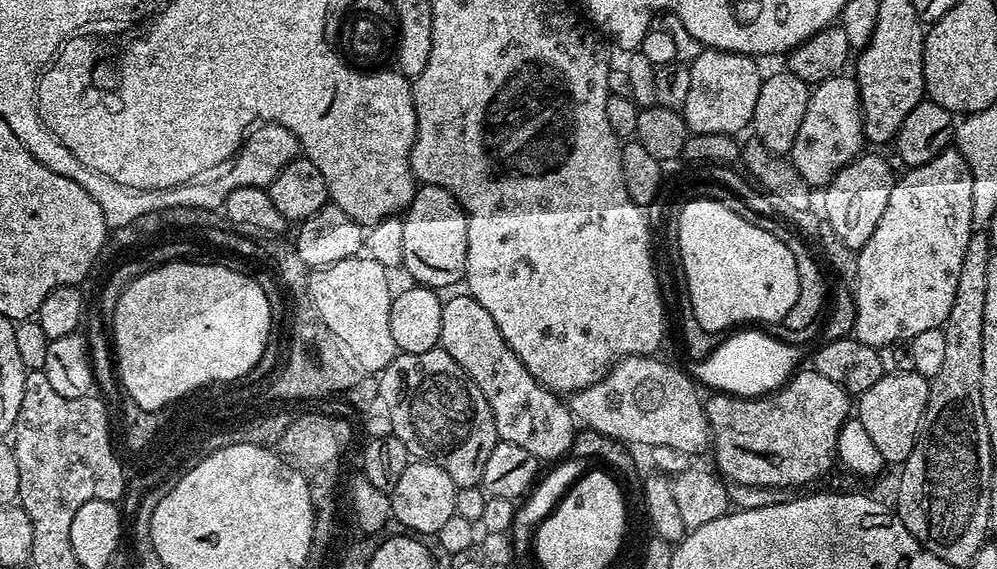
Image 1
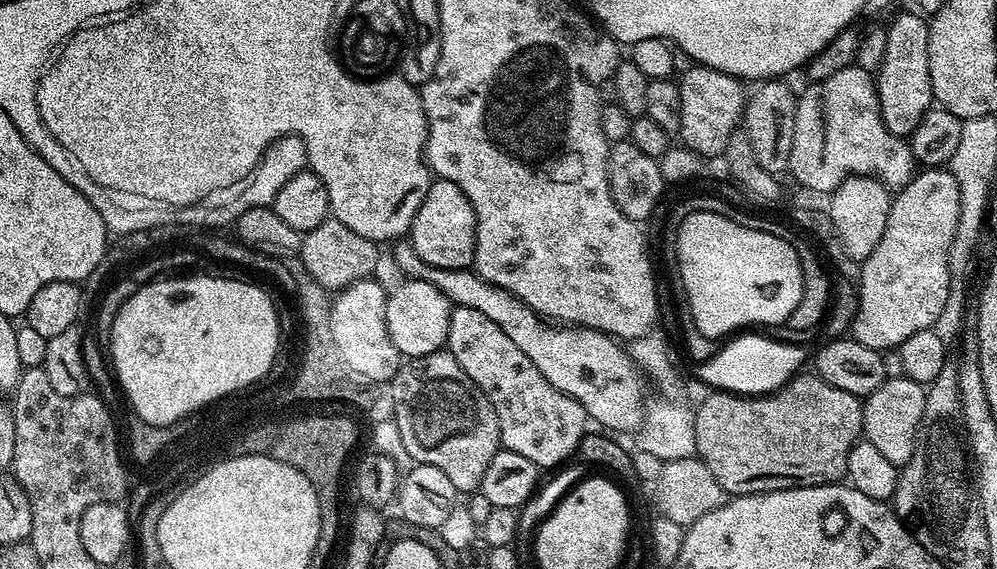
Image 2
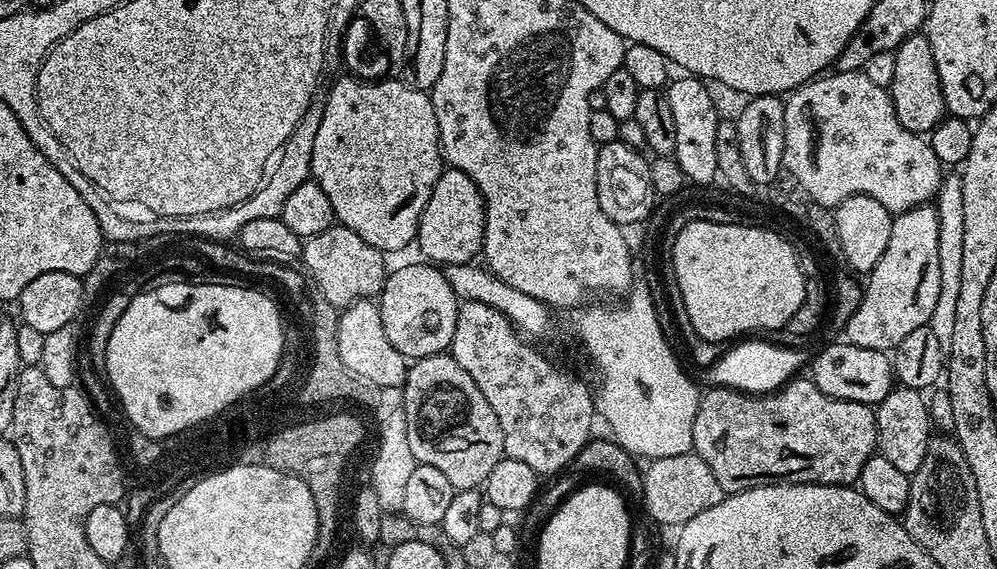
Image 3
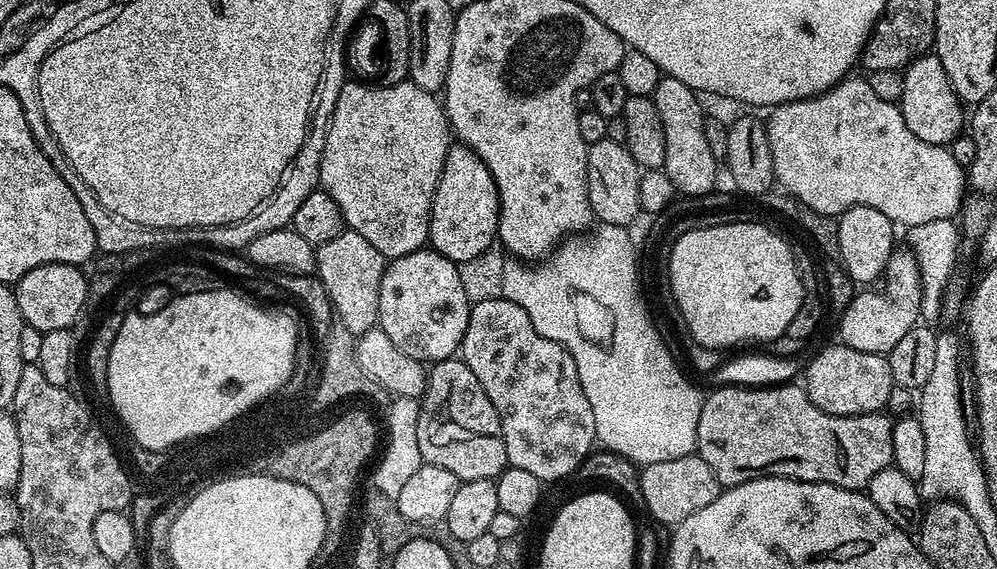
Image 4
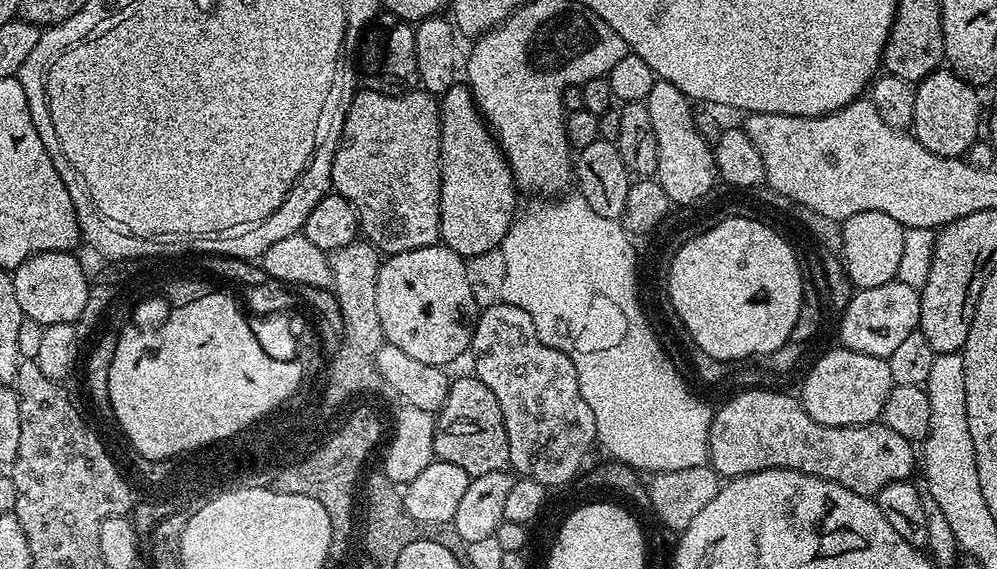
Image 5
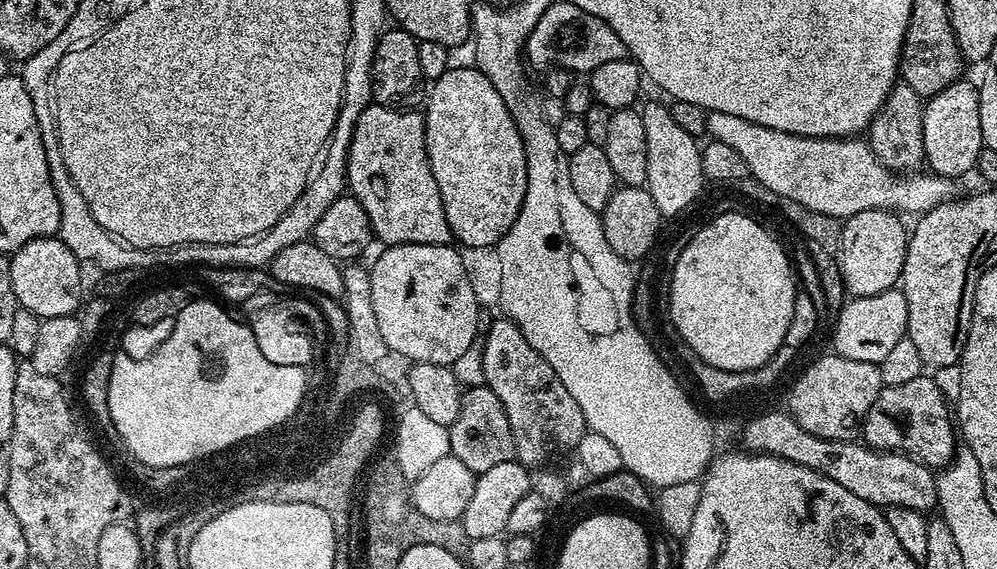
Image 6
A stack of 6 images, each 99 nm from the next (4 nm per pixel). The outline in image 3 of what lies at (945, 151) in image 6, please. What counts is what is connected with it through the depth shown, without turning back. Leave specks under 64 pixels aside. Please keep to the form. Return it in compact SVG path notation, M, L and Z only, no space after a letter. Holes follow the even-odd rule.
M917 34L906 38L894 53L894 78L890 95L898 122L911 132L931 133L945 119L946 109L942 98L942 86L938 82L938 70L934 66L934 54L930 50L927 35Z

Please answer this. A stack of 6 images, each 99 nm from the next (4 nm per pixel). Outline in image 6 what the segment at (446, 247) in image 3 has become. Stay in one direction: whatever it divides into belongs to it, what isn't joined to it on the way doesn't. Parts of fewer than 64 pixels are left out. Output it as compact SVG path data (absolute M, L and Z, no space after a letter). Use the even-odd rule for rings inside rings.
M469 66L469 68L449 67L448 72L442 74L442 78L431 81L430 88L432 88L432 93L429 96L427 93L426 96L428 109L423 109L422 112L425 122L426 154L429 156L430 168L438 184L438 191L442 198L442 206L445 207L446 220L450 224L450 230L453 237L457 241L461 240L460 244L465 248L497 245L500 243L500 239L508 233L510 226L514 226L514 218L518 218L518 214L522 210L522 202L526 198L526 150L522 138L518 134L518 126L514 122L506 102L502 102L502 94L498 94L498 90L494 90L494 82L490 82L490 78L486 78L486 74L482 74L475 66Z

